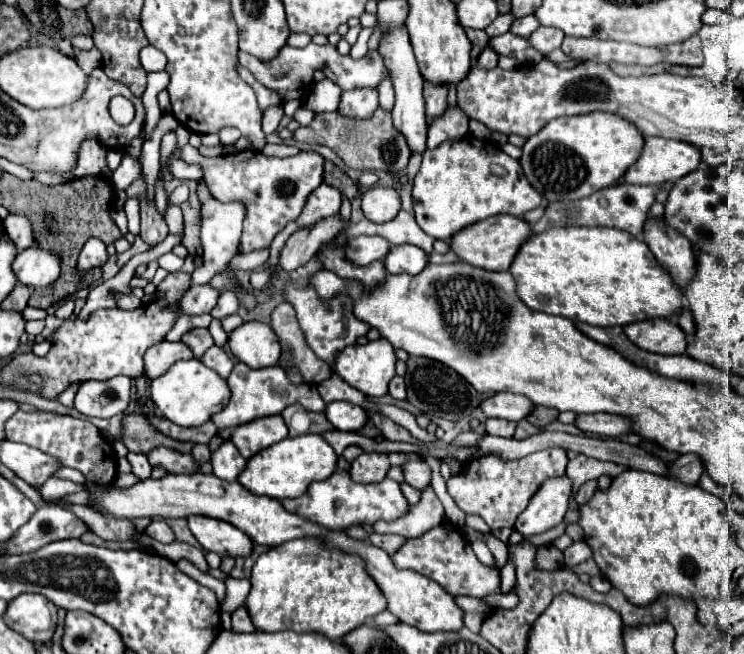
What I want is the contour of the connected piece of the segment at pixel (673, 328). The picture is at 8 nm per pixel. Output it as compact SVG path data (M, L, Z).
M670 319L670 321L638 321L634 325L626 325L624 333L628 339L644 351L662 353L662 355L678 355L686 351L686 333Z

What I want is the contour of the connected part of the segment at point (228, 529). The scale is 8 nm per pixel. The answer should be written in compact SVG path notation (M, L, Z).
M194 515L188 519L188 525L204 551L212 551L218 553L220 557L234 557L234 559L252 555L254 543L250 541L250 537L246 537L230 523Z

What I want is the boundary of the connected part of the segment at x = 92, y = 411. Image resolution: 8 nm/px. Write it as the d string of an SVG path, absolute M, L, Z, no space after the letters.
M124 375L110 381L86 381L76 393L74 407L86 417L110 419L126 411L130 399L130 378Z

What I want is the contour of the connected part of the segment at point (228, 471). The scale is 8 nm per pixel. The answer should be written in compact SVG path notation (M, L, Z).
M224 441L210 457L212 469L216 475L224 481L236 481L240 471L246 467L244 457L238 453L238 449L232 445L232 441Z

